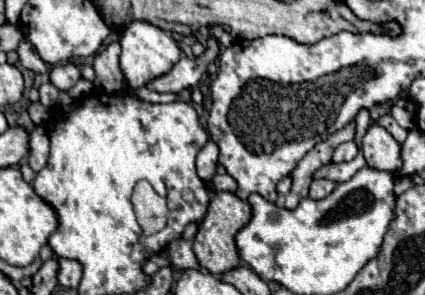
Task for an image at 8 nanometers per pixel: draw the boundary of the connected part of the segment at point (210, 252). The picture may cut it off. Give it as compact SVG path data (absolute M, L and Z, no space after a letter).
M216 191L210 199L210 205L208 205L208 211L206 211L206 217L202 219L202 225L194 237L194 255L198 259L198 263L210 271L212 275L220 275L224 271L230 271L234 267L238 267L240 263L240 257L238 257L238 251L236 251L236 243L234 243L234 237L236 233L250 221L252 217L252 209L246 201L238 199L234 193L228 193L228 191Z

